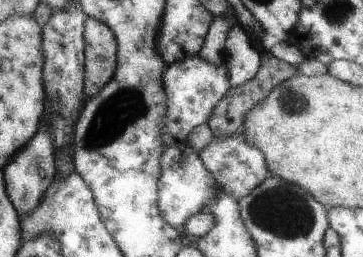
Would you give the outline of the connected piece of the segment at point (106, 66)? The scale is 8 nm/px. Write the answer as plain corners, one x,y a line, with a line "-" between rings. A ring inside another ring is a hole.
87,17
84,22
86,100
94,97
114,75
118,44
115,33
100,20

